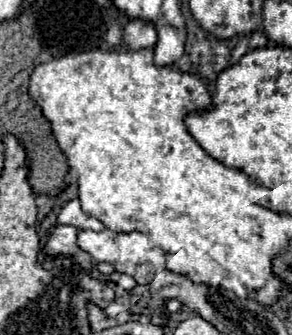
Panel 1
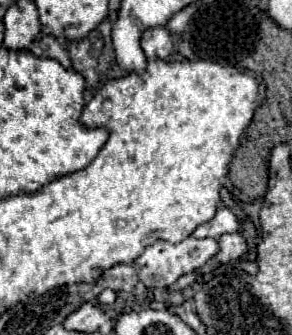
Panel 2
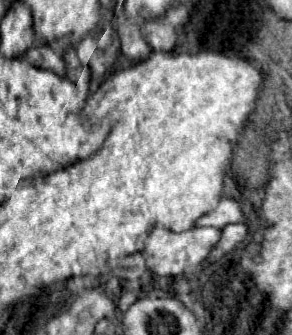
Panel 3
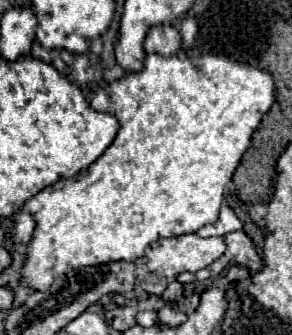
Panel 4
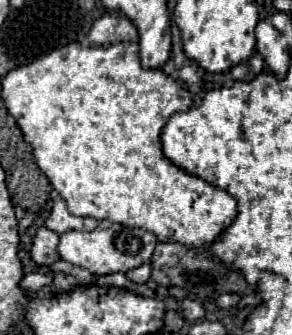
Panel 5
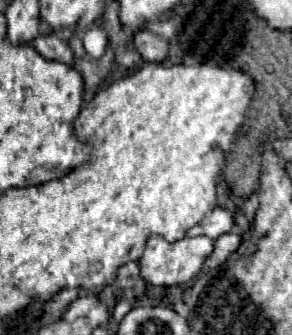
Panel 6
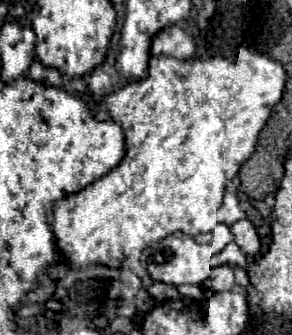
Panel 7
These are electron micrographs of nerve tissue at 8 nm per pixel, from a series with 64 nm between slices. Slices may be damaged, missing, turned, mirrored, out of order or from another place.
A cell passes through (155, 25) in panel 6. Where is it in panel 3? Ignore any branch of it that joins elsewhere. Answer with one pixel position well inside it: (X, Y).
(177, 16)

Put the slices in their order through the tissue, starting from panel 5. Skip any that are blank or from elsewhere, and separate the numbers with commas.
5, 7, 4, 1, 2, 3, 6

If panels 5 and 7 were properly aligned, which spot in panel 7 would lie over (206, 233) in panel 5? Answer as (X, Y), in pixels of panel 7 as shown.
(85, 243)

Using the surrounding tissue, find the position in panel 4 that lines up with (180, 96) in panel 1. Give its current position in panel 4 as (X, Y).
(119, 103)

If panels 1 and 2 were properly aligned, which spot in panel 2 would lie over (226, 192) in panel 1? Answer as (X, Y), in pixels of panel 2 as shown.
(73, 199)

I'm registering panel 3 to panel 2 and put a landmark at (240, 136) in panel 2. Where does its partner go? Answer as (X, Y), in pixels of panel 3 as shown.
(246, 126)

